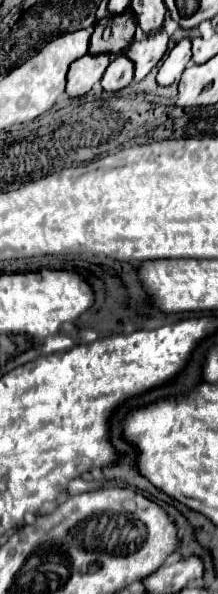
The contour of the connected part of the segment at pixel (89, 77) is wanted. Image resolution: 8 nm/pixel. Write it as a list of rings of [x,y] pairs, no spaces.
[[[84,55],[76,59],[70,69],[68,69],[68,83],[66,83],[66,93],[70,97],[80,97],[92,89],[94,83],[98,83],[110,63],[108,55],[92,57]]]

